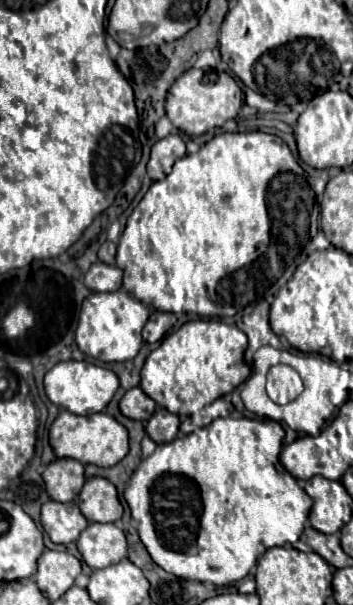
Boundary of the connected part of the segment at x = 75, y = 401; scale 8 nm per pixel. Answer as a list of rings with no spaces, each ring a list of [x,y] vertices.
[[[61,361],[45,375],[45,393],[53,405],[59,409],[67,409],[77,415],[99,413],[107,407],[119,387],[119,379],[113,371],[103,369],[99,365],[87,361]]]

